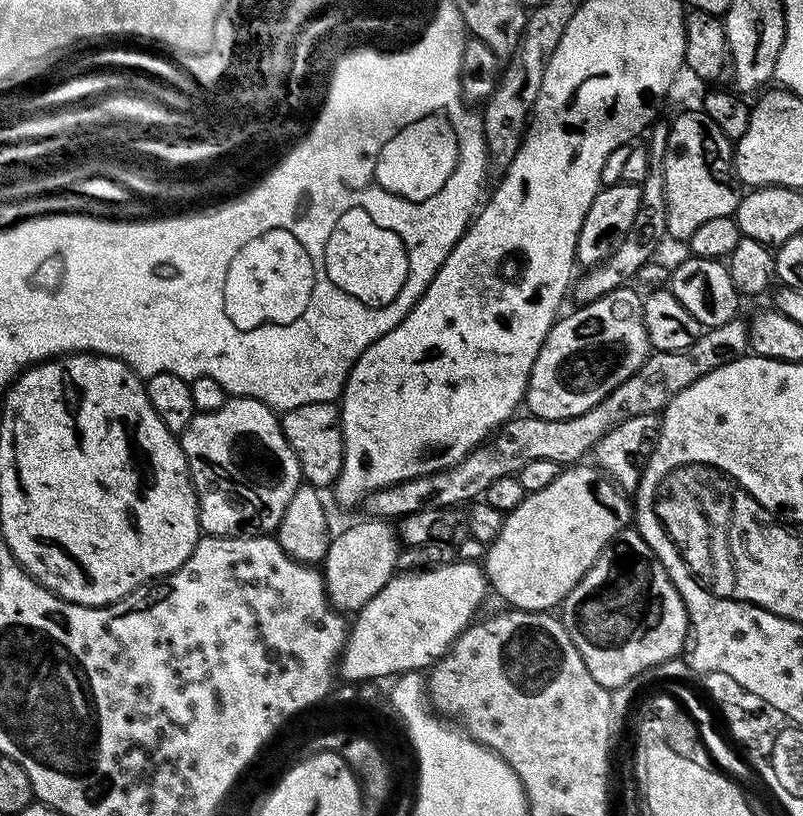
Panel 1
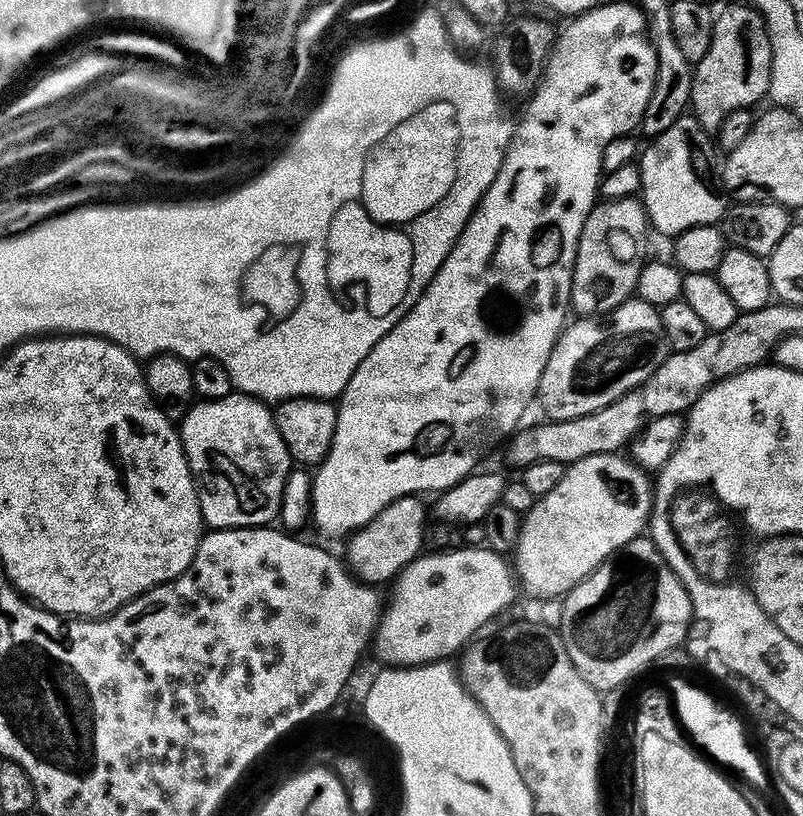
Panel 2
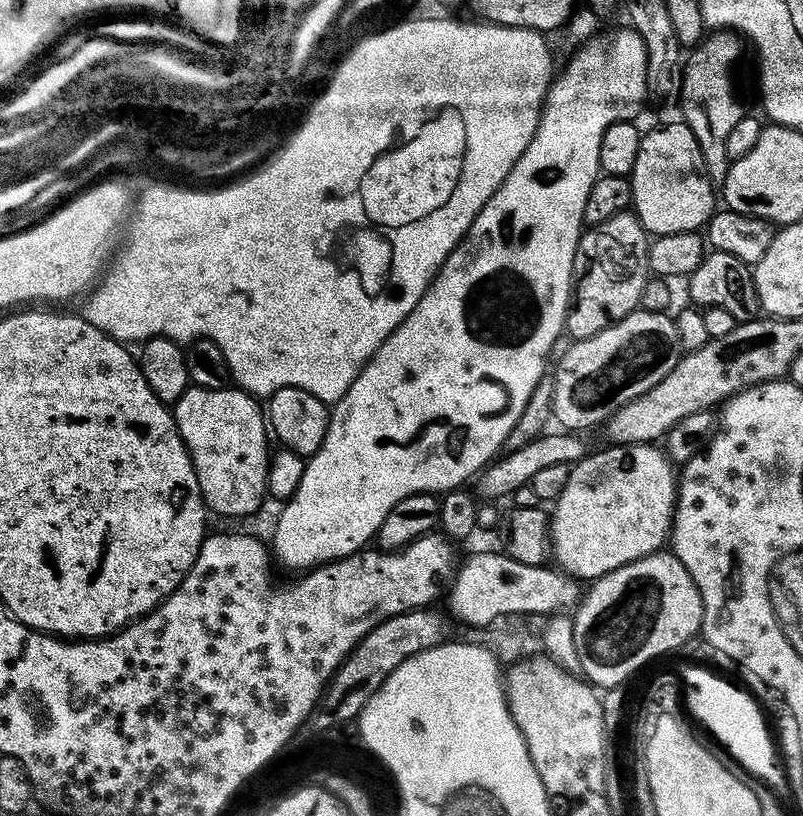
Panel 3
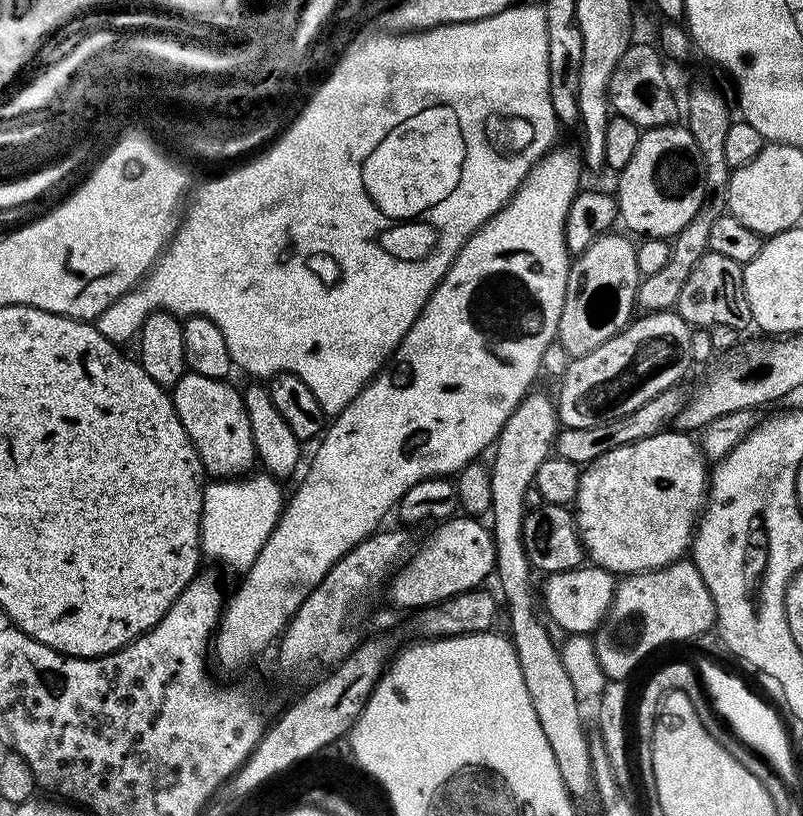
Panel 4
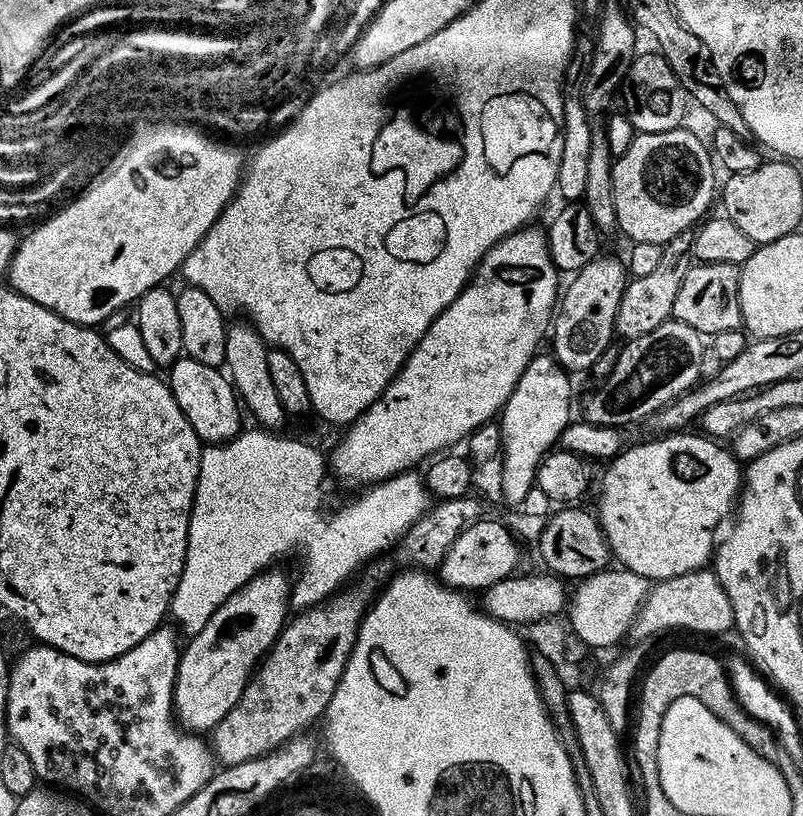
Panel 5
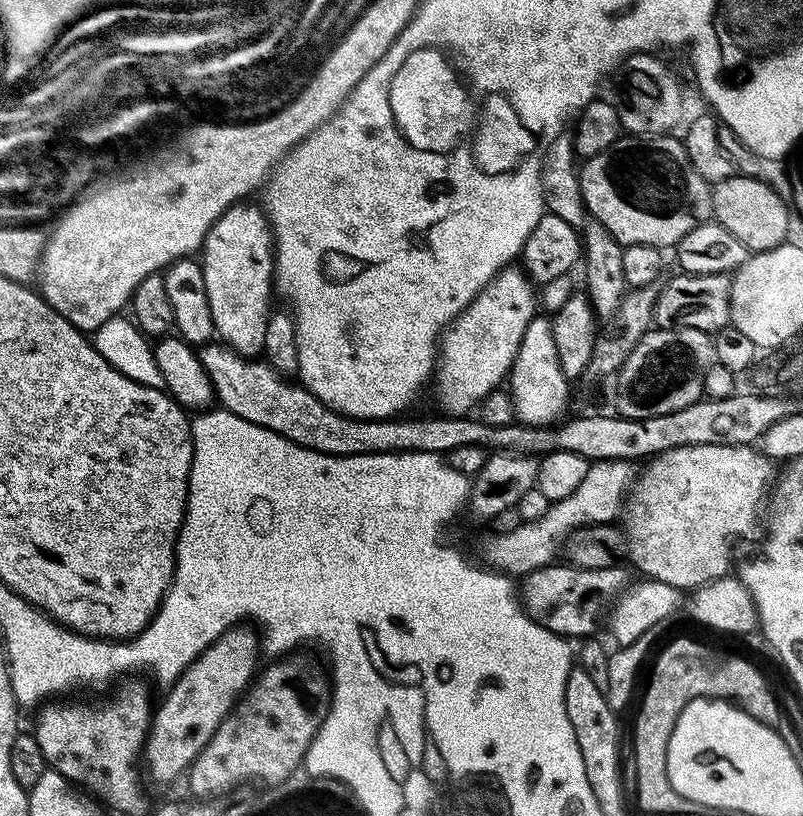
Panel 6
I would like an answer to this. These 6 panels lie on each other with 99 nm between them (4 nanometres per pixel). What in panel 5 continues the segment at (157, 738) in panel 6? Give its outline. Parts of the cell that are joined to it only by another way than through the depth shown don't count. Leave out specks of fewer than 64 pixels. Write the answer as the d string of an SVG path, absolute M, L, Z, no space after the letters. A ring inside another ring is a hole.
M272 566L248 584L242 585L234 594L210 614L206 626L183 645L180 665L174 686L174 716L185 729L197 734L207 733L216 727L226 714L242 698L252 673L261 660L268 655L272 644L280 637L289 619L290 597L293 585L290 576Z

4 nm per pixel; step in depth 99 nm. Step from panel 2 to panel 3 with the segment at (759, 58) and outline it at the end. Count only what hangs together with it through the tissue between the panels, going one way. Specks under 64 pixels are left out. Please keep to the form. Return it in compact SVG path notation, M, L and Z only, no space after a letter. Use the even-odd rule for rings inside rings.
M716 30L705 35L703 41L696 45L687 53L682 64L682 75L680 77L680 112L683 124L698 138L698 146L702 150L704 165L708 171L708 176L713 182L722 182L728 173L730 163L726 154L726 138L730 135L730 130L737 124L738 118L746 114L746 108L736 101L736 84L732 81L732 71L740 64L740 59L744 56L745 41L739 32L731 30Z

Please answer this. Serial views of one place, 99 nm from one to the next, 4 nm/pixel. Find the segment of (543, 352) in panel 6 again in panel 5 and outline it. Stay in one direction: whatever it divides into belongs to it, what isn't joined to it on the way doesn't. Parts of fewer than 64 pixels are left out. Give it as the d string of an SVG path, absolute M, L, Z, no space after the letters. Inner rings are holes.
M537 354L522 370L518 386L504 403L498 416L500 442L504 469L500 472L500 492L512 506L519 506L522 498L536 483L536 467L541 458L553 451L562 430L573 419L572 384L569 373L565 372L551 355Z

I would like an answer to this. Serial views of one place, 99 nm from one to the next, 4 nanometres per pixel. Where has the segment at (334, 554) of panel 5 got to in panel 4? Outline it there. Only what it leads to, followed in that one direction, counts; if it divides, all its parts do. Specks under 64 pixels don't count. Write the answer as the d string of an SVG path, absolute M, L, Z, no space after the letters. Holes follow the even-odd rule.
M260 470L257 476L220 478L204 489L200 515L200 550L205 557L217 560L228 568L247 570L258 558L266 538L274 530L286 503L281 481Z

